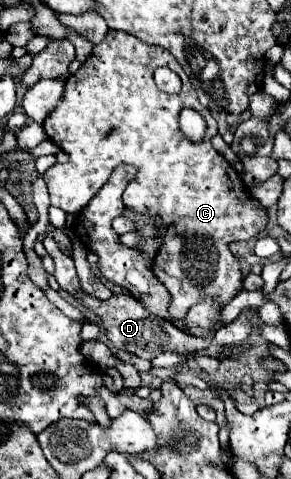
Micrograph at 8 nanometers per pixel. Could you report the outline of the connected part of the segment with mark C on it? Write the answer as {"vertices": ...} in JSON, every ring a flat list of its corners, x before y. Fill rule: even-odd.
{"vertices":[[109,31,103,43,99,43,93,49,91,57,79,67,79,71,65,81,65,95,57,103,55,111,45,119,43,127,47,137,69,155,67,163,57,163,43,173,53,207,59,207,67,213,77,215,99,193,99,189,107,183,111,171,117,165,131,163,139,167,137,179,131,181,131,185,123,193,123,205,127,209,133,209,139,215,149,217,153,225,163,229,163,239,153,259,153,273,157,273,157,279,167,287,167,291,173,297,171,313,175,313,177,317,183,317,191,305,201,301,201,297,217,297,217,301,221,301,221,307,225,307,225,301,231,301,231,297,241,289,241,283,243,283,239,265,203,265,207,261,221,263,221,259,215,259,213,253,211,253,211,259,203,257,203,251,205,251,203,237,223,245,229,245,231,241,247,241,265,231,267,213,263,209,253,207,253,199,247,195,247,189,239,173,221,153,213,149,211,137,217,133,217,121,213,119,211,111,199,103,189,77,185,75,183,67,171,57,167,49,147,45,139,41,137,37,127,35,123,31],[157,67,169,67,181,77,183,87,179,93,169,95,157,89,153,81,153,73],[183,105,199,111,207,123,205,137,199,143,189,141,181,133,179,111,183,109],[187,235,193,235,201,243,177,243,177,239,187,241,185,239]]}

